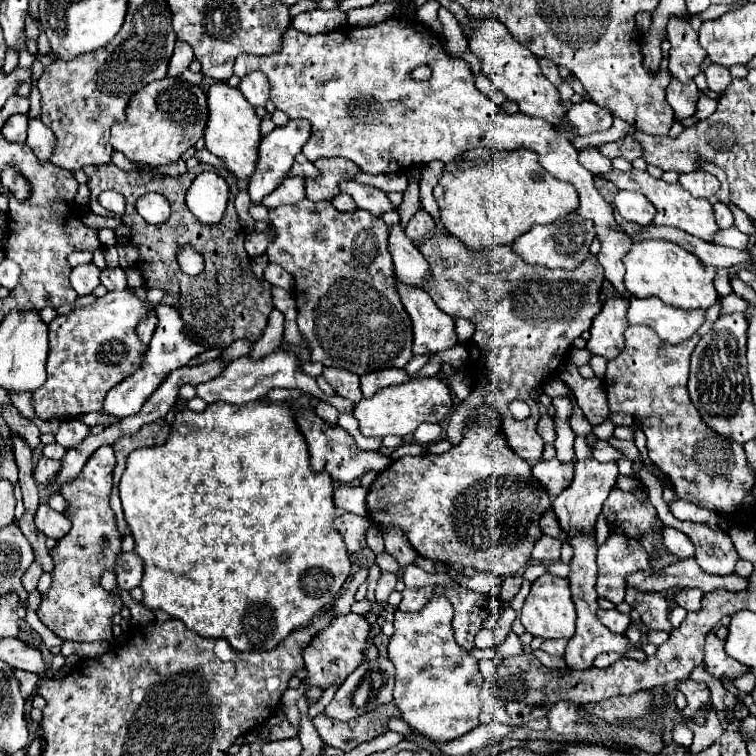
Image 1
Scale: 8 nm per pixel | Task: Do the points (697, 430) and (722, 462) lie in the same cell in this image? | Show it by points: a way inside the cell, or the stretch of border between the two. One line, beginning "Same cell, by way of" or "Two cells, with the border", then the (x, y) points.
Same cell, by way of (712, 443)

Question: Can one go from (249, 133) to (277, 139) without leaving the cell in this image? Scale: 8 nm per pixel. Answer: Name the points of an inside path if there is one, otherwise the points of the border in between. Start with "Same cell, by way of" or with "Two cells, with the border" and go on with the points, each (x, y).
Two cells, with the border (248, 182), (252, 180), (252, 176), (256, 173), (257, 170), (257, 165), (259, 162), (259, 149), (262, 137)

